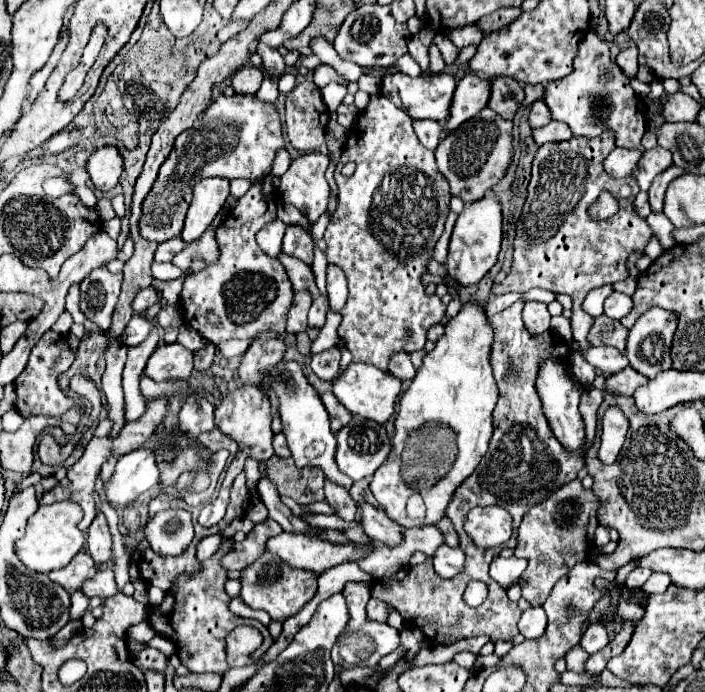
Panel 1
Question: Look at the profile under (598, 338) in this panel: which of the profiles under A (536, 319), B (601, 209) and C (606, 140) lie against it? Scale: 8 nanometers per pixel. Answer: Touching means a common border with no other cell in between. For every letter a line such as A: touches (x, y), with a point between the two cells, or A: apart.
A: apart
B: apart
C: touches (587, 333)

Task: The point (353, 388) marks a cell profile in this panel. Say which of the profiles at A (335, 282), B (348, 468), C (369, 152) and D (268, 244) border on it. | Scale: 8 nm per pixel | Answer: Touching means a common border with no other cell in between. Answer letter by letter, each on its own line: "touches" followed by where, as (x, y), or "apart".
A: apart
B: touches (368, 419)
C: touches (371, 365)
D: apart

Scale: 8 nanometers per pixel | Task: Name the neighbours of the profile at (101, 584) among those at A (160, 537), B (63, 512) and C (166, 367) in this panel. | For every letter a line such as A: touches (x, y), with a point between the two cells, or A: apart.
A: apart
B: apart
C: apart

